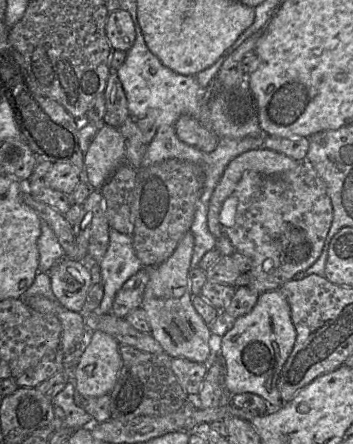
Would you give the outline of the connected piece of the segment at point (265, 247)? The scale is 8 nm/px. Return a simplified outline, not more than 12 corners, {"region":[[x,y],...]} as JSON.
{"region":[[307,160],[245,171],[223,233],[258,294],[321,254],[333,220]]}

